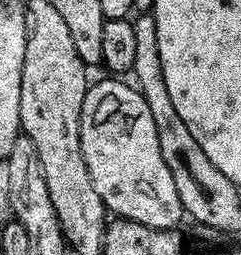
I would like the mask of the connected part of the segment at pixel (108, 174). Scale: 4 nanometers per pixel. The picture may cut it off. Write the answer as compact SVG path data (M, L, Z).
M106 76L103 82L89 87L84 96L84 108L80 112L80 148L84 152L84 164L88 164L88 176L92 176L92 184L100 200L111 215L127 218L136 224L144 224L148 228L173 230L184 218L180 195L176 183L164 162L160 152L156 123L148 110L148 104L141 90L126 80L114 76Z

